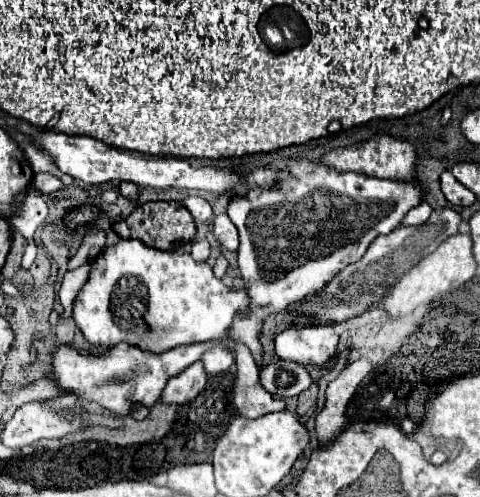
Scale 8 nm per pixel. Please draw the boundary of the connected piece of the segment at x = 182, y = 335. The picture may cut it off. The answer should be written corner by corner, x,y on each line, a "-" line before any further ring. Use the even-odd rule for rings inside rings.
118,240
114,246
104,248
90,264
90,276
74,298
72,318
82,330
84,338
102,348
112,348
120,342
138,344
150,352
166,352
182,344
216,342
226,344
232,322
248,314
248,294
246,290
228,288
218,280
206,262
196,262
188,252
178,250
154,250
146,248
138,240

